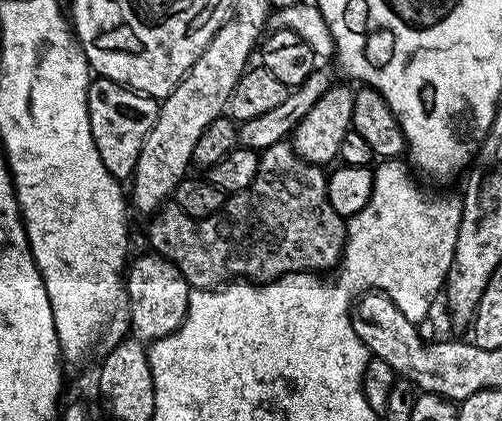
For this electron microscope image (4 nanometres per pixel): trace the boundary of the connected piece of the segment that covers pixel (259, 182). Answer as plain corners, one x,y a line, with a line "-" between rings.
288,141
277,142
274,146
268,147
266,150
260,151
259,161
257,163
257,175
246,190
239,191
238,194
230,194
225,199
225,208
210,218
192,218
187,216
175,204
169,204
164,207
152,219
153,222
149,226
149,246
154,251
161,254
167,260
173,262
176,268
182,272
183,276
189,282
193,290
215,290
234,280
248,280
254,284
264,284
266,282
274,282
277,278
282,278
285,274
304,274
306,272
325,272
321,270
332,271
334,267
340,263
341,254
345,250
345,228
346,219
341,218
335,209
331,208
328,200
329,196
329,180
326,171
320,166
313,166
310,162
304,162
302,158
296,154
292,145

